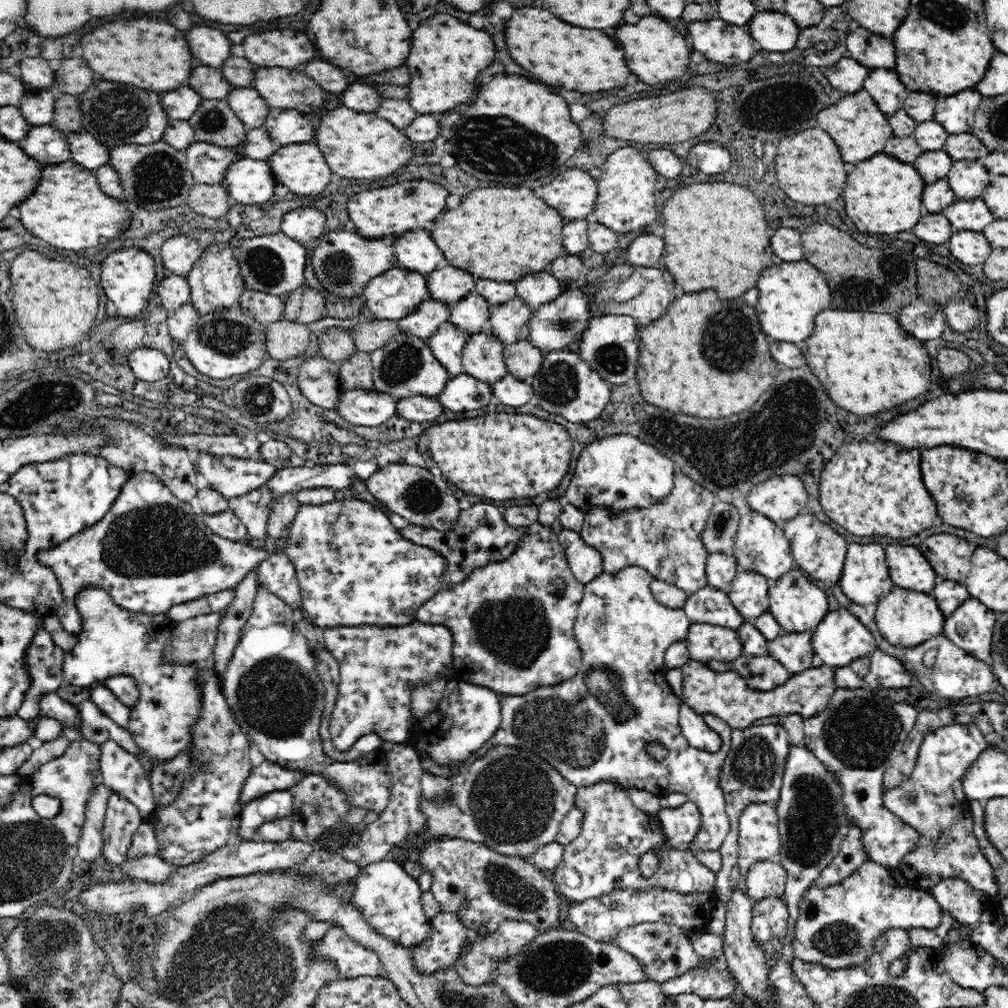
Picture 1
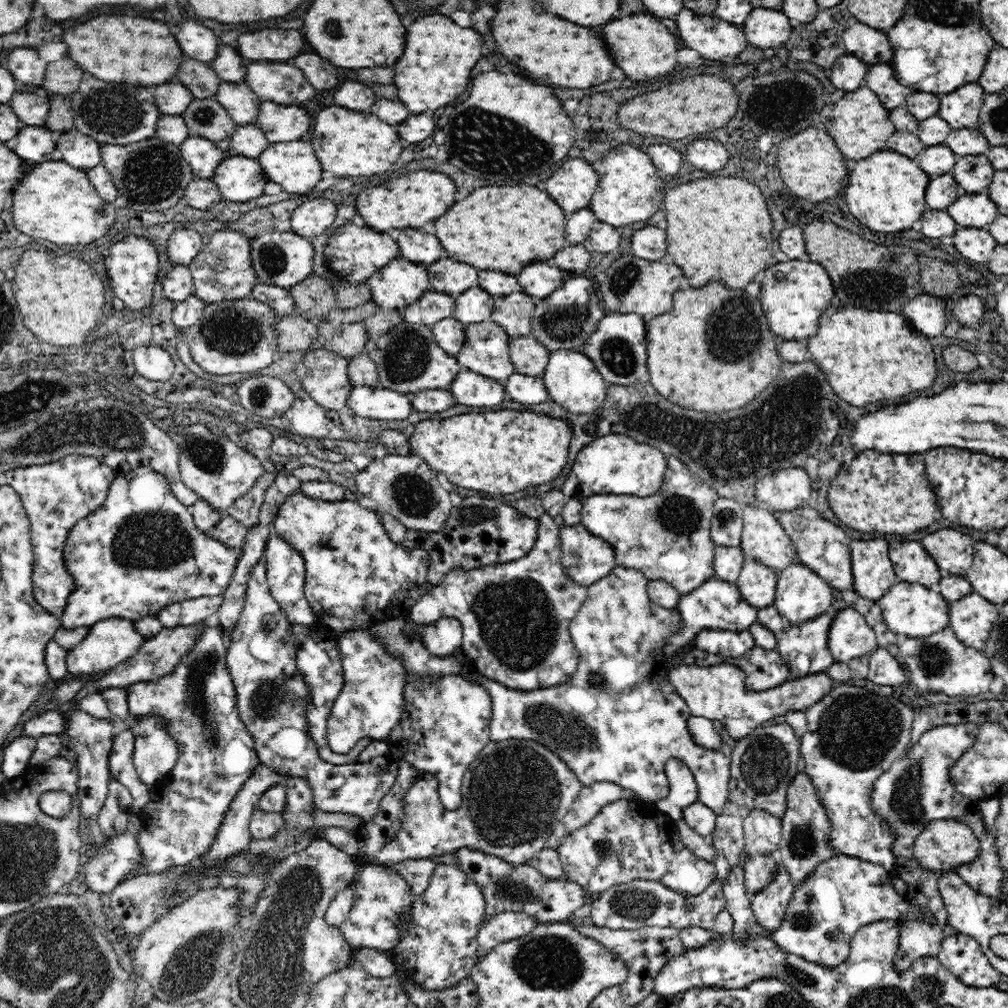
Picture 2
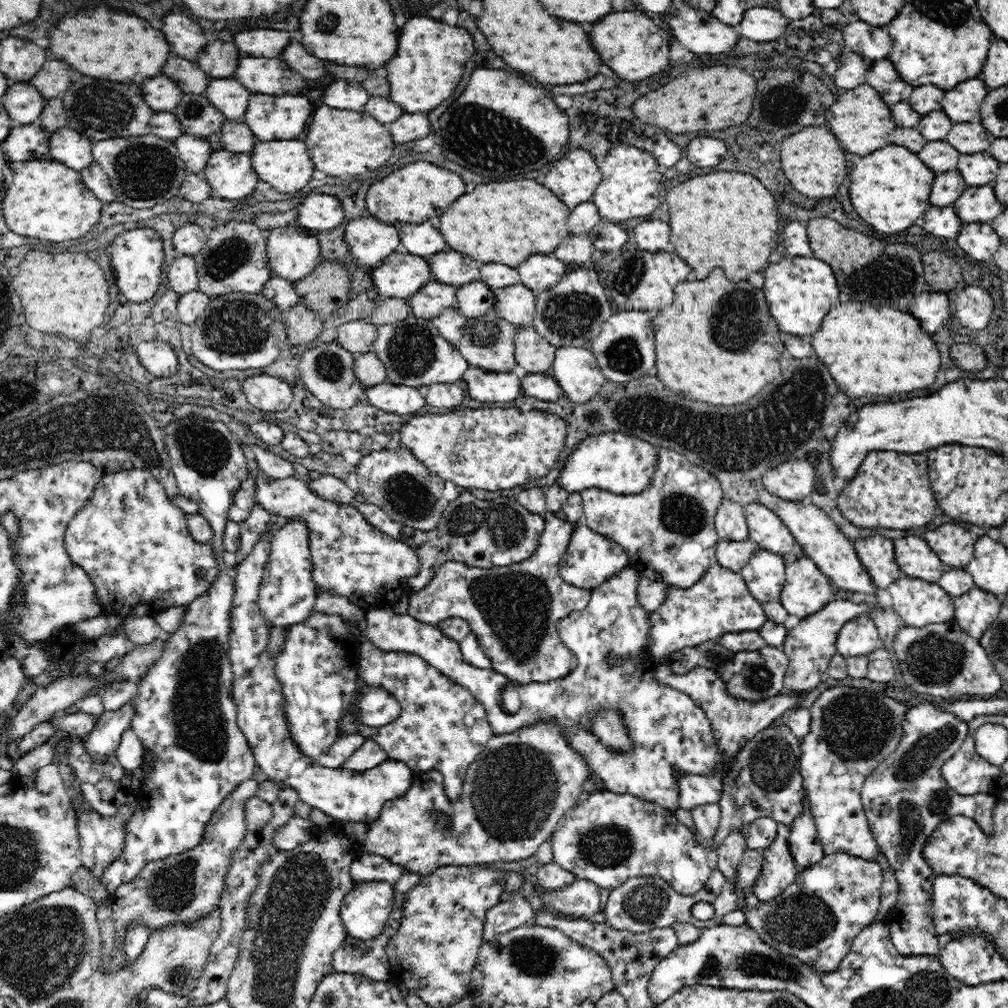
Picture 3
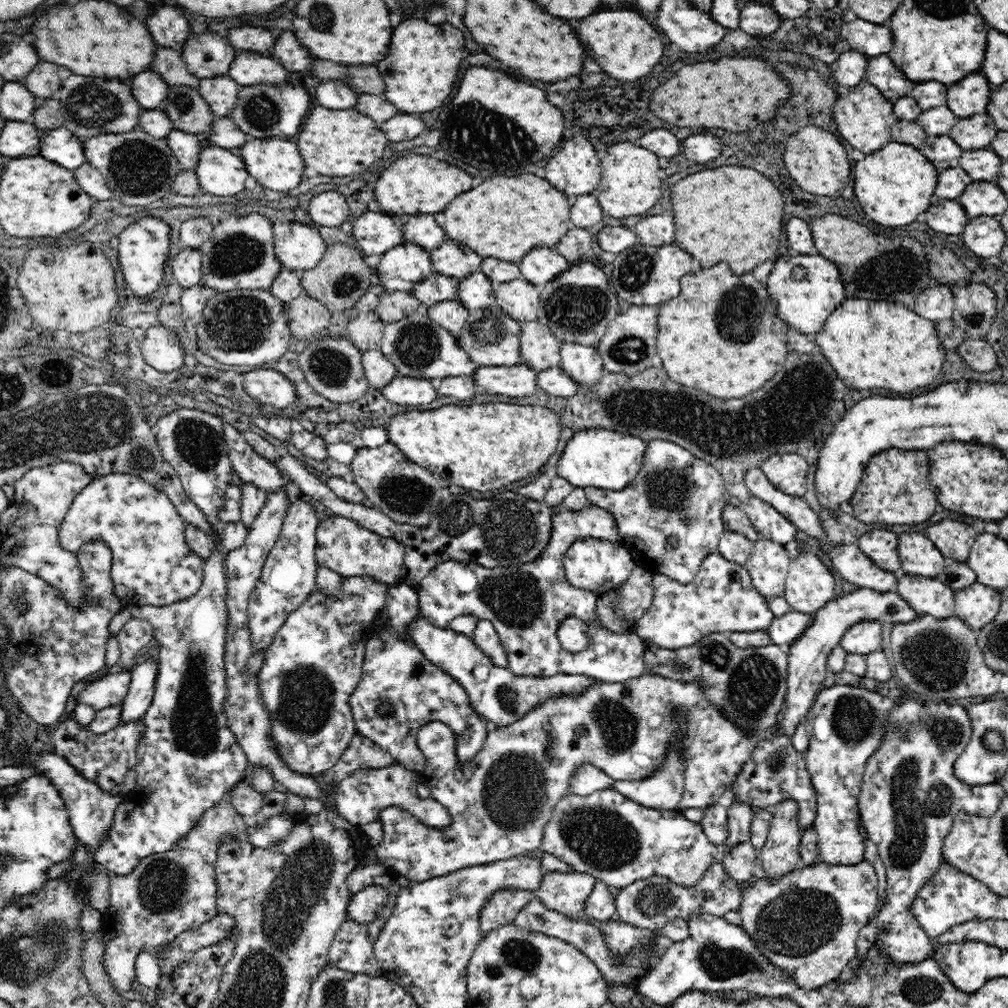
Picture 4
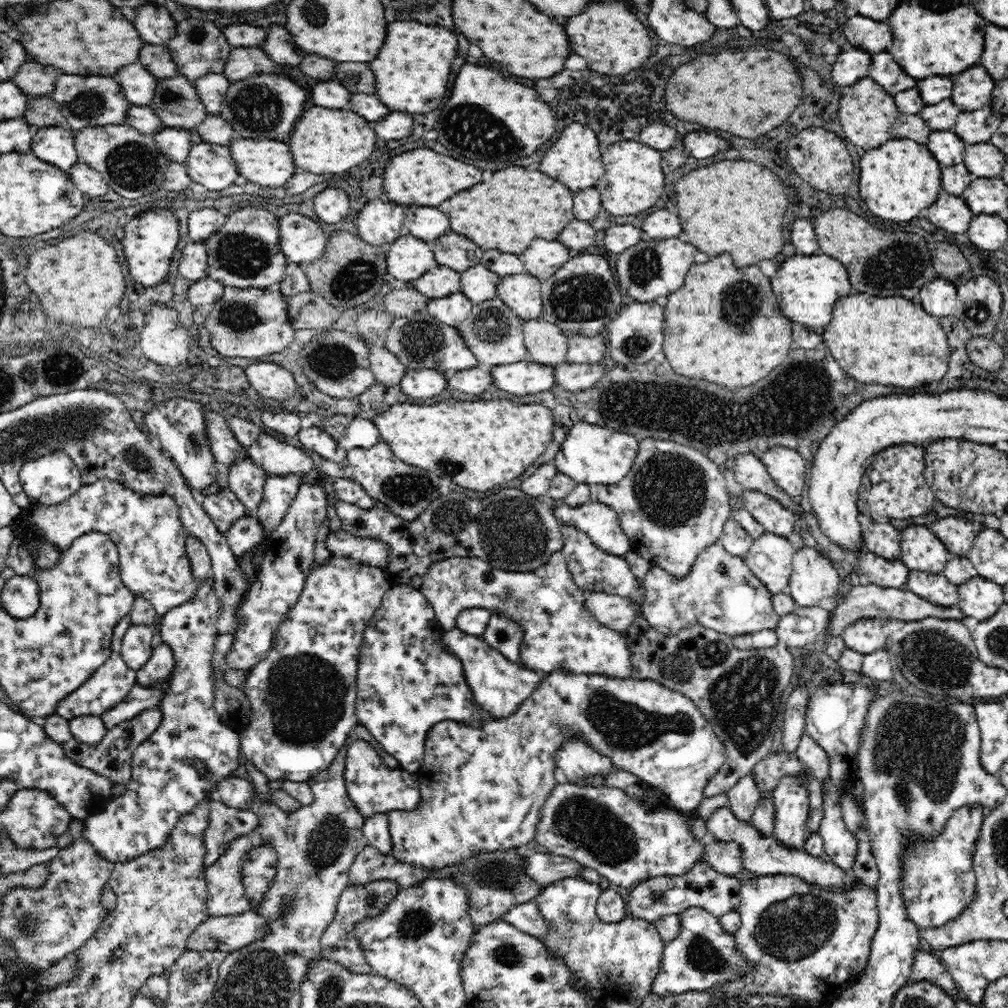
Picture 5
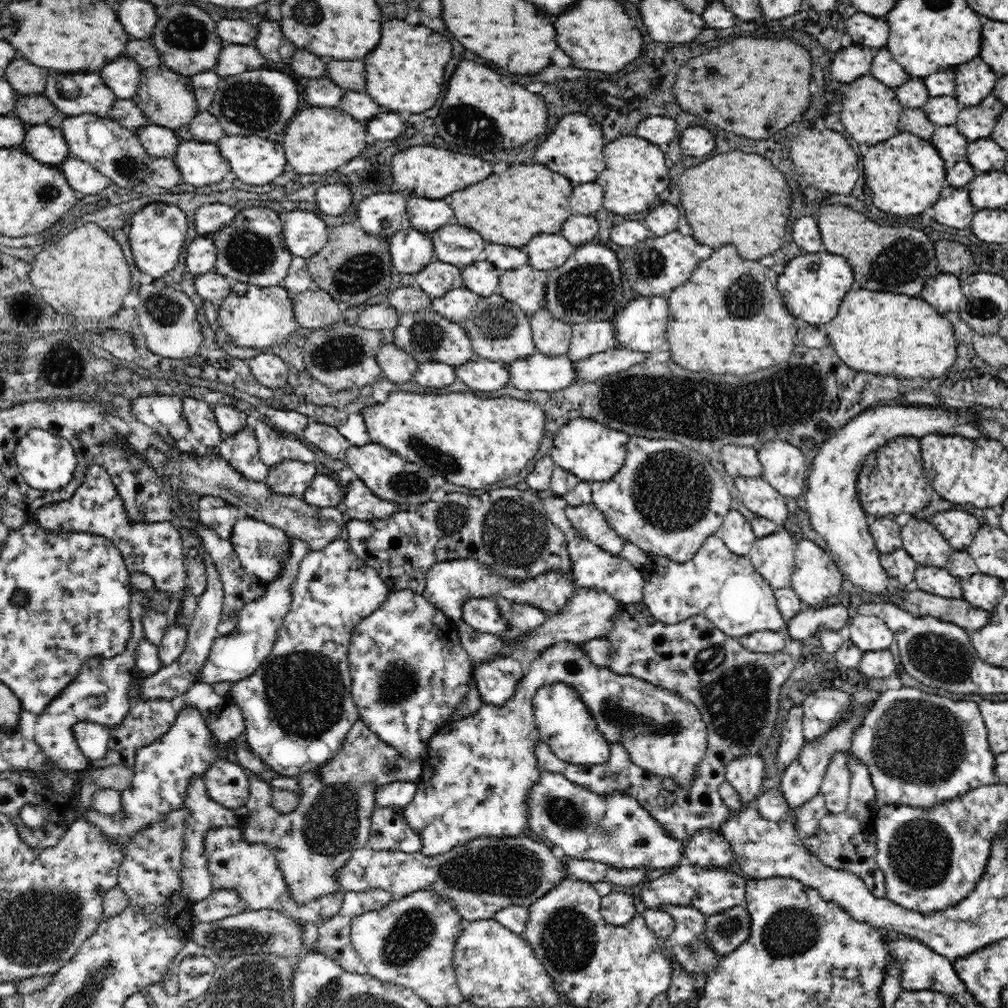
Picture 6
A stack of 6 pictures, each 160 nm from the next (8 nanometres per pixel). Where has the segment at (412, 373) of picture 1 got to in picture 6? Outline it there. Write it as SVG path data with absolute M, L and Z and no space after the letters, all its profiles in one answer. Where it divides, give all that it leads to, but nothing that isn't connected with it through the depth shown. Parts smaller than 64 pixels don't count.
M432 308L415 313L400 313L398 326L393 328L392 344L412 355L412 359L418 364L436 360L455 367L466 364L476 357L463 325L444 318Z

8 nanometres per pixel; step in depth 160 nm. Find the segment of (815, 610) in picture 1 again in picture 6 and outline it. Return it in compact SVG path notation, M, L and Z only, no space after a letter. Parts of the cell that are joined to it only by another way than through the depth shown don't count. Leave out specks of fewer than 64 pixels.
M810 535L797 539L795 557L790 586L804 606L809 608L830 596L839 596L843 574L832 556L816 545Z

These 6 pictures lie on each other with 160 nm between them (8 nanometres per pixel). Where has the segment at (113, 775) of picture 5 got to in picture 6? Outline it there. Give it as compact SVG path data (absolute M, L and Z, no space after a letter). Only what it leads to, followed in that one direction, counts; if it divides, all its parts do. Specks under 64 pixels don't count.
M135 700L129 708L128 715L119 725L112 726L109 736L108 752L116 752L120 765L133 767L135 765L136 748L148 746L170 730L176 720L176 711L168 700Z

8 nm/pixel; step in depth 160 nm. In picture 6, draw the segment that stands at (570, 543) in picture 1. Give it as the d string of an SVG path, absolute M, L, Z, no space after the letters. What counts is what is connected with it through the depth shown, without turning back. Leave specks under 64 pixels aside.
M562 497L546 498L543 500L550 520L564 531L568 539L568 553L572 562L571 578L576 588L596 588L612 595L620 604L640 603L643 600L644 577L630 562L620 555L615 556L601 550L598 545L585 538L580 531L568 520L565 509L569 505Z

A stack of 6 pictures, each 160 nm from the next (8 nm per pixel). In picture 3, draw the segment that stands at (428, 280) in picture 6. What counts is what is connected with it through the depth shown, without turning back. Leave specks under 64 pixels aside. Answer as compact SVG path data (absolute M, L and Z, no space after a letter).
M436 280L426 283L408 300L410 316L428 320L436 318L444 310L456 306L456 291L457 288L448 283Z

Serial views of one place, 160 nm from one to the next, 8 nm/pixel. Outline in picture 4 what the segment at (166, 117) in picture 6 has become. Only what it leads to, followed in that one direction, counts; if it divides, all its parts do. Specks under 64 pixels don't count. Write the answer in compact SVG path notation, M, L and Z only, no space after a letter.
M173 86L167 92L167 97L161 106L173 122L174 128L197 135L199 132L208 134L210 127L215 123L216 116L209 109L209 104L197 89L188 86Z

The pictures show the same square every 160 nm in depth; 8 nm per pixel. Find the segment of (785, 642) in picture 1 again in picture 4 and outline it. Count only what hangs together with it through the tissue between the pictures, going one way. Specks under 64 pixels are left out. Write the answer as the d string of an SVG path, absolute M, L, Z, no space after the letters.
M867 588L857 589L842 597L836 596L812 615L812 624L808 624L804 632L792 644L789 644L787 653L786 710L780 717L779 724L781 724L784 734L789 737L794 734L800 722L805 722L805 716L812 708L816 695L828 684L827 660L829 654L839 644L850 626L862 621L907 623L917 617L898 593L881 593Z

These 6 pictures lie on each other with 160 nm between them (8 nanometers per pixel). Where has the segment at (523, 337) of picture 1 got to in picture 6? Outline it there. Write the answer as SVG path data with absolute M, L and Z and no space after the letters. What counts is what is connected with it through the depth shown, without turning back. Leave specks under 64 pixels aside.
M524 264L516 270L501 273L497 293L510 302L515 302L530 320L535 312L545 306L547 282L547 271L536 270L532 265Z

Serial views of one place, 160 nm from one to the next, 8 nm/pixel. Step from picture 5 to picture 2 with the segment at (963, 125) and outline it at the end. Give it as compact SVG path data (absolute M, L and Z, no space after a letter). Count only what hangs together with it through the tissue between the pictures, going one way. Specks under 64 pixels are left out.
M968 127L952 130L944 144L958 157L986 155L992 147L977 128Z

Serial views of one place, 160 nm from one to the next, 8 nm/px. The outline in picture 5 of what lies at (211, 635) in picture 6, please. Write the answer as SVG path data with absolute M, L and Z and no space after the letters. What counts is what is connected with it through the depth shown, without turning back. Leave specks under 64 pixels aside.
M170 679L152 688L134 685L122 702L116 704L112 710L108 710L100 716L106 730L118 726L125 720L135 718L140 711L160 704L165 696L164 690L168 688L168 682L170 682Z

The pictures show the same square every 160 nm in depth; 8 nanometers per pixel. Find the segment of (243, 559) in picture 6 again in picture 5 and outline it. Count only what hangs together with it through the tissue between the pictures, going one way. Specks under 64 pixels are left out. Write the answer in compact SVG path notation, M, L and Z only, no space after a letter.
M254 515L238 518L226 532L228 545L236 558L248 554L250 548L261 540L260 523Z

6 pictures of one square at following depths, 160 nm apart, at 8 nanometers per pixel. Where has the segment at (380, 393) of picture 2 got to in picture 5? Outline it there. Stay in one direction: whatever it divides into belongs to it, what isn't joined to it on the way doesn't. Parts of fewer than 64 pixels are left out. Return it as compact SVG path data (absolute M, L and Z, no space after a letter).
M432 369L410 370L399 382L399 390L406 394L409 400L428 400L438 396L447 388L447 380L444 373Z

